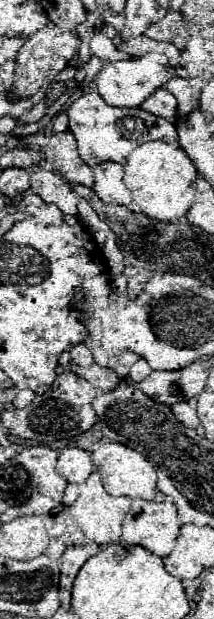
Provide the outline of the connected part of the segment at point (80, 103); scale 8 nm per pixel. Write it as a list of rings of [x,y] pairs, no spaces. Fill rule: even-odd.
[[[95,91],[83,93],[69,109],[67,115],[71,119],[71,133],[77,141],[77,151],[79,157],[85,165],[89,165],[91,169],[97,167],[99,163],[105,161],[113,161],[113,163],[127,163],[129,153],[147,143],[147,141],[155,141],[155,139],[169,139],[169,143],[177,141],[177,133],[171,125],[171,121],[167,123],[161,117],[155,117],[151,113],[145,113],[141,107],[111,107],[107,105]]]

